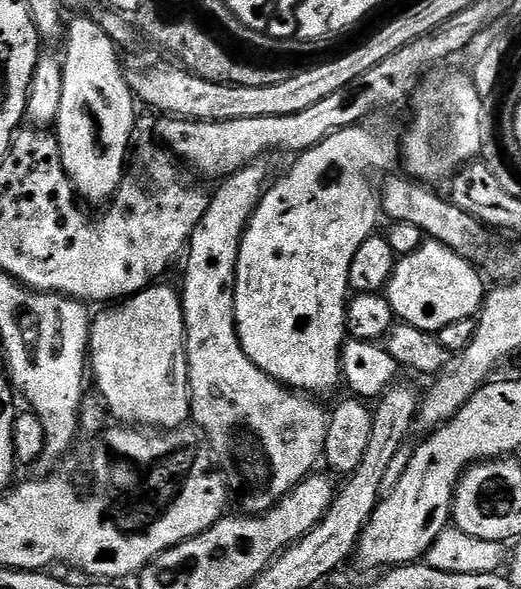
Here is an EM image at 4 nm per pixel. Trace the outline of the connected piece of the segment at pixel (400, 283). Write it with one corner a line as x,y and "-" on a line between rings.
426,240
411,255
400,258
387,286
393,316
398,322
419,327
424,333
440,334
443,327
459,319
476,318
485,302
487,285
481,282
474,262
460,257
443,243

